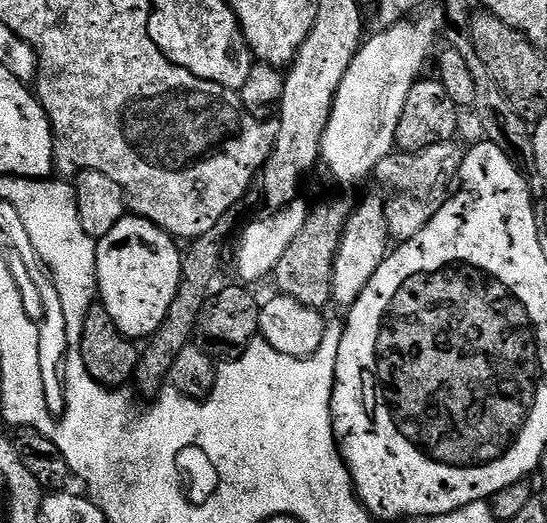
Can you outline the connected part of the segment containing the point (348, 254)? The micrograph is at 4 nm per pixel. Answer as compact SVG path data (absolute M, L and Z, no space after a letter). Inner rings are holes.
M384 198L365 199L354 206L350 215L343 241L339 245L339 253L333 266L333 297L332 302L344 309L352 308L353 303L363 293L363 289L375 277L375 269L385 260L391 250L391 236L387 225Z

